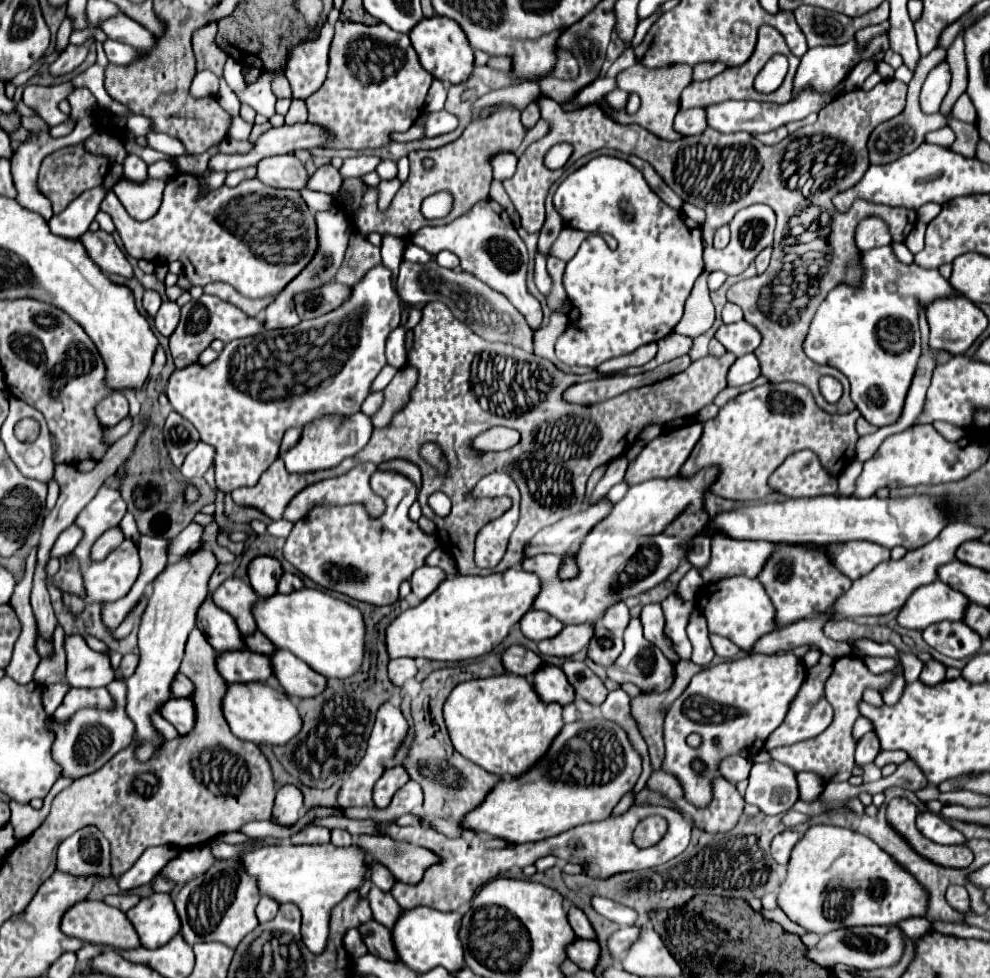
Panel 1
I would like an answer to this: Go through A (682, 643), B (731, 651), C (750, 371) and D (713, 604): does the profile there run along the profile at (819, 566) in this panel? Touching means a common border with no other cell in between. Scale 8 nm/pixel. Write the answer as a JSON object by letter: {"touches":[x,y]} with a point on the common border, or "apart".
{"A":"apart","B":"apart","C":"apart","D":{"touches":[770,600]}}

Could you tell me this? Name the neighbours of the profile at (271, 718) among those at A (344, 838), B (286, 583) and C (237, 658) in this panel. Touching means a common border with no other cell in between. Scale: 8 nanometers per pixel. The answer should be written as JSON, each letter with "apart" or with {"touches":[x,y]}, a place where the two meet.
{"A":"apart","B":"apart","C":{"touches":[248,681]}}

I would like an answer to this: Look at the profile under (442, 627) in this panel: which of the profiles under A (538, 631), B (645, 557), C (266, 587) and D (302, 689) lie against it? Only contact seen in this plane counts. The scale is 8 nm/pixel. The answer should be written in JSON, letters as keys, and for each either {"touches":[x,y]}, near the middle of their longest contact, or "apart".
{"A":{"touches":[523,615]},"B":{"touches":[538,577]},"C":"apart","D":"apart"}

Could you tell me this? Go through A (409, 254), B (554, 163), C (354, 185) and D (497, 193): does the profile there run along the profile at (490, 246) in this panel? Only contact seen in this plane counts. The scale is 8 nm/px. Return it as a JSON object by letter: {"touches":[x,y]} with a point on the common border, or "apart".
{"A":{"touches":[421,248]},"B":"apart","C":{"touches":[449,221]},"D":{"touches":[505,210]}}

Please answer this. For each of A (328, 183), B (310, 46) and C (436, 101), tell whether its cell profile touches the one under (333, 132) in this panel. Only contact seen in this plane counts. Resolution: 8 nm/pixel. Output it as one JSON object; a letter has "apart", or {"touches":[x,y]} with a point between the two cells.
{"A":"apart","B":{"touches":[327,65]},"C":{"touches":[426,94]}}

